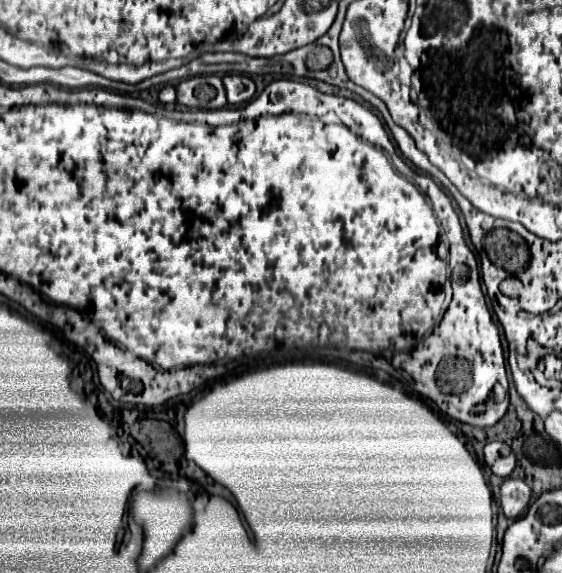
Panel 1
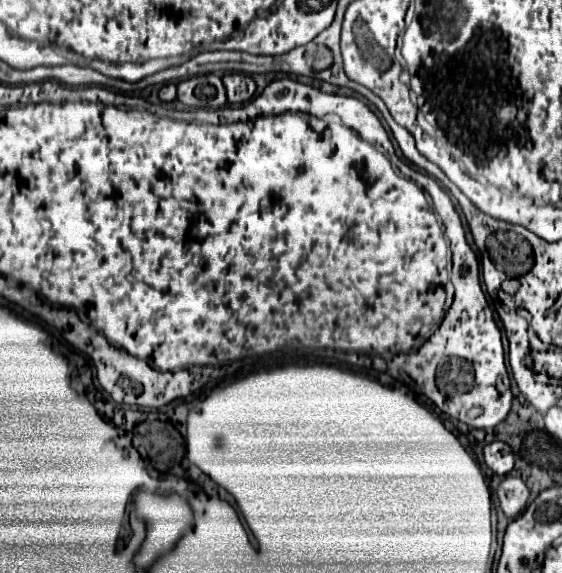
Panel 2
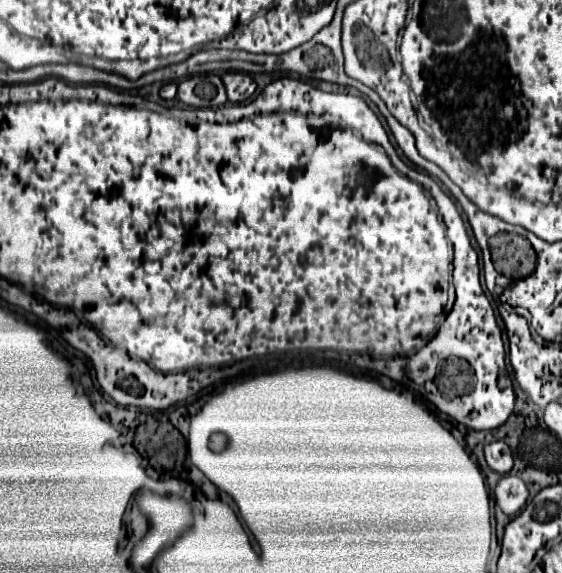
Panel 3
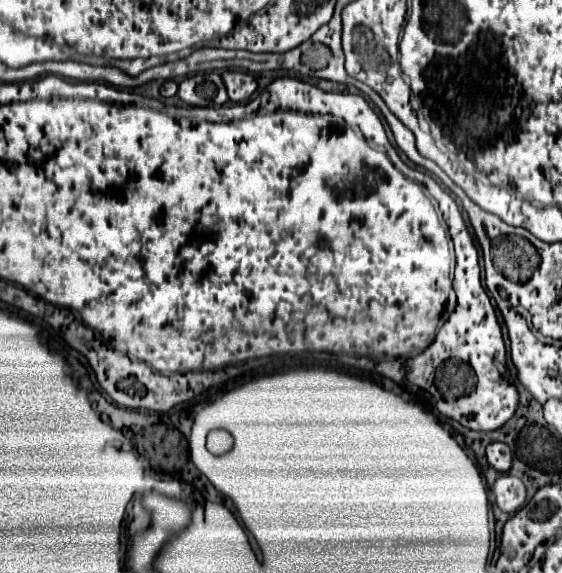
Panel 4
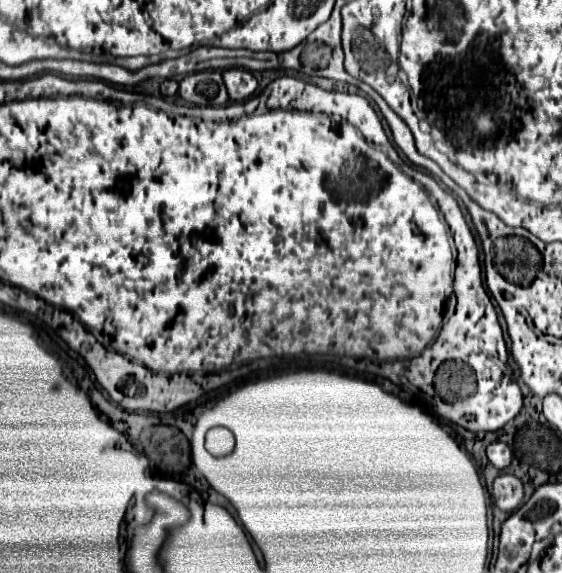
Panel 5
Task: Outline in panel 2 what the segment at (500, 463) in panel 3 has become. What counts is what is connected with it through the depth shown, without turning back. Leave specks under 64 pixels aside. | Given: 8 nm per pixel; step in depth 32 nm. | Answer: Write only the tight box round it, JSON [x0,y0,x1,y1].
[484,442,514,476]

